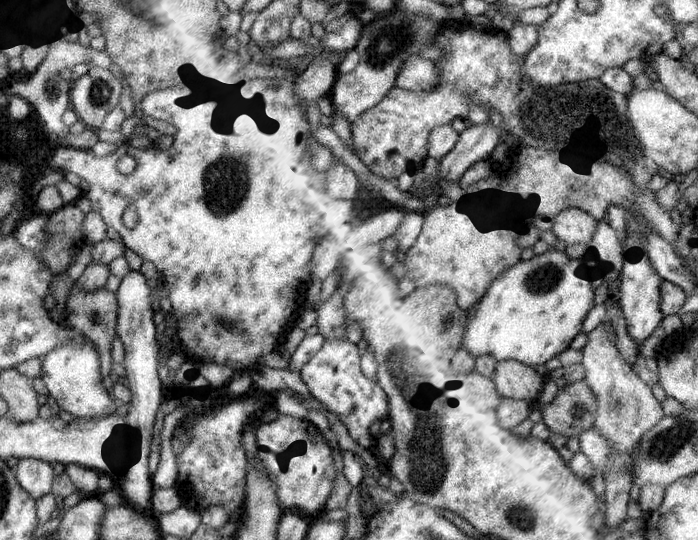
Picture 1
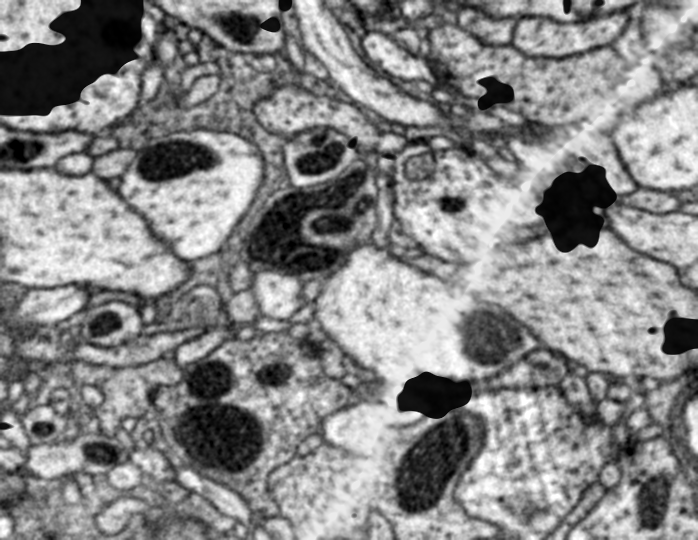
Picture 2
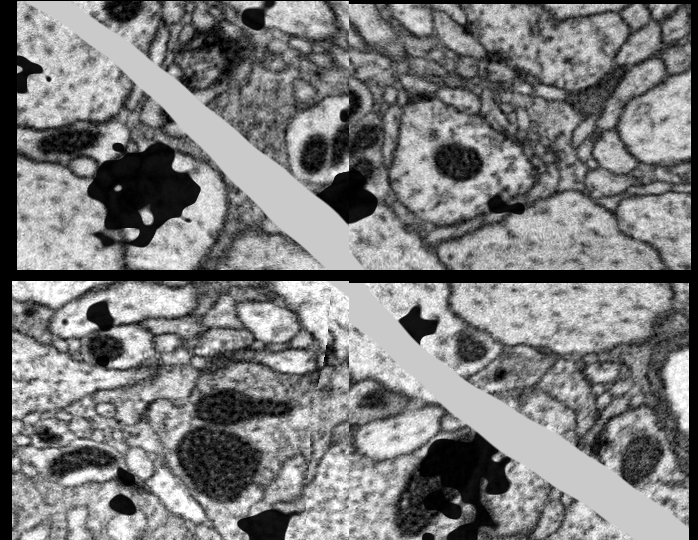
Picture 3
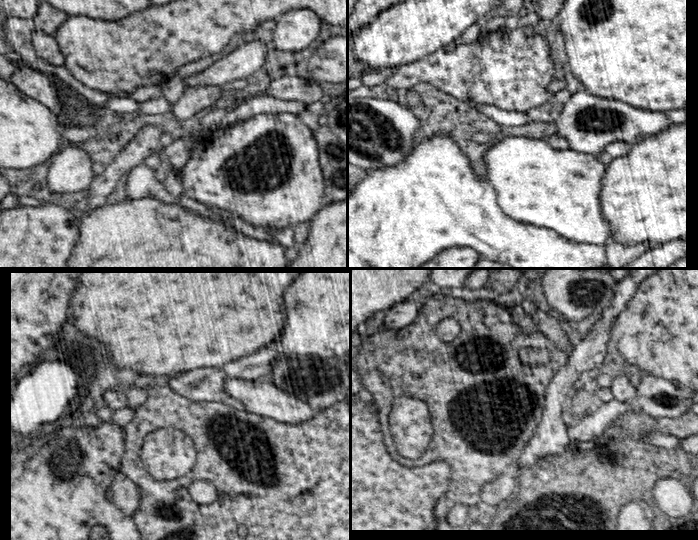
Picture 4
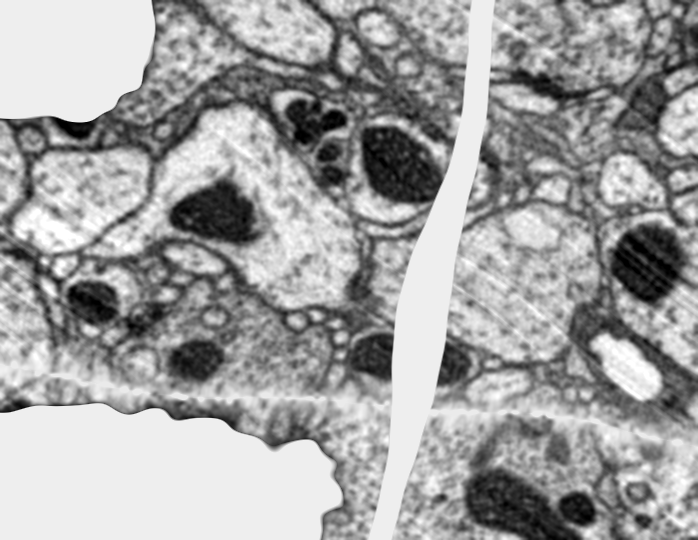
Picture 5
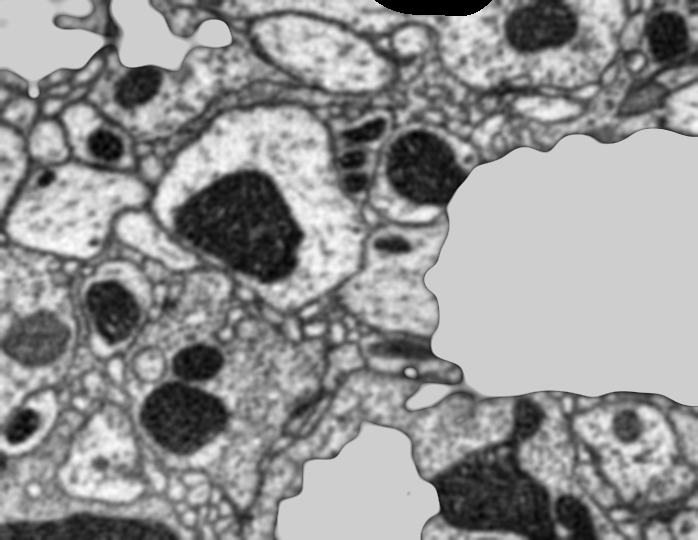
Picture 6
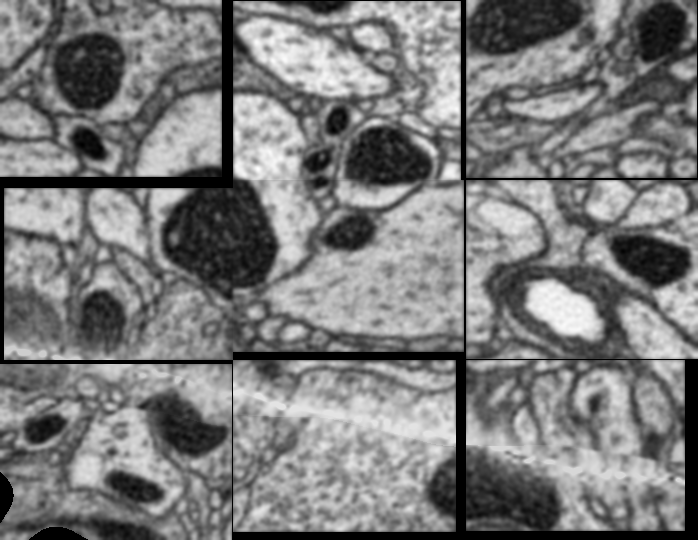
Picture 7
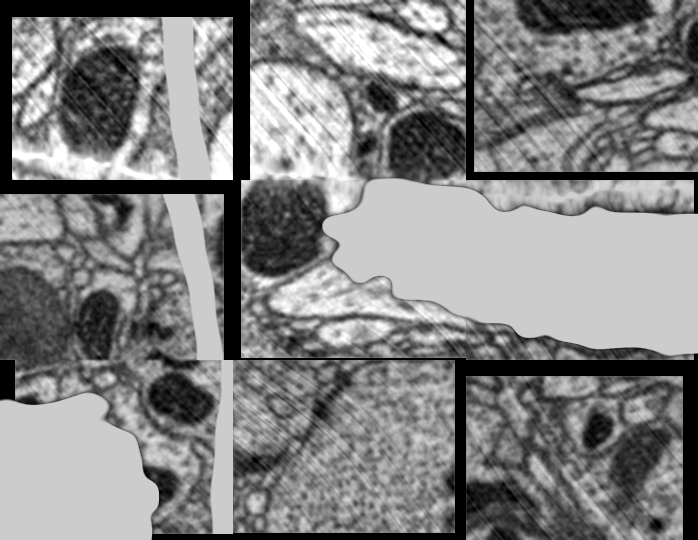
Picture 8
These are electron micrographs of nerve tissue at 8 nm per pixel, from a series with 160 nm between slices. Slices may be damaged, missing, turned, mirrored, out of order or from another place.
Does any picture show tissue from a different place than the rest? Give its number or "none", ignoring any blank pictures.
1

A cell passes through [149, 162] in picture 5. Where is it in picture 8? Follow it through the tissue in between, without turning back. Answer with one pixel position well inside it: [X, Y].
[11, 210]

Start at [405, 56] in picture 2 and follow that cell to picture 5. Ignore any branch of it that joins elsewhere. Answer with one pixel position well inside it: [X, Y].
[380, 30]

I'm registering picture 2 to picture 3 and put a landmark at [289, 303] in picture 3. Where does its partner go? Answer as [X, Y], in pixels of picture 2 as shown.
[279, 263]

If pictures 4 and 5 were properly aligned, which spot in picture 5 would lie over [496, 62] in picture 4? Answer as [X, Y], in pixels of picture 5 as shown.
[165, 48]

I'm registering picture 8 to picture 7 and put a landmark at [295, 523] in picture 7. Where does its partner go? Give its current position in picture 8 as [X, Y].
[328, 511]

